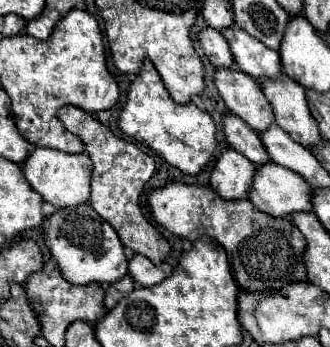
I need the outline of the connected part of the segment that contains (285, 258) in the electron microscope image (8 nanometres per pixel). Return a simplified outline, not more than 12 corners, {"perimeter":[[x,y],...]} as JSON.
{"perimeter":[[171,182],[149,194],[155,222],[209,236],[239,288],[307,280],[291,222]]}

